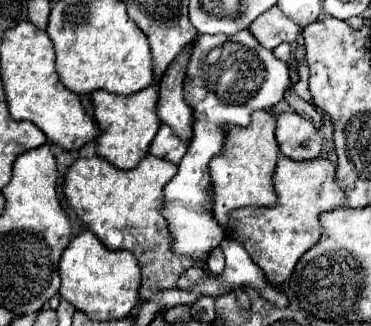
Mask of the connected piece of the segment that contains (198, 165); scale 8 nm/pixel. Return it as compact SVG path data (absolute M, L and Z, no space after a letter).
M239 31L233 37L227 35L199 35L193 43L191 51L191 61L187 65L187 77L185 77L185 101L193 109L193 137L189 145L189 153L181 159L179 163L179 173L173 177L169 185L165 185L165 209L163 215L167 217L169 229L173 233L173 249L179 255L191 255L191 257L203 257L207 255L221 243L225 237L225 231L221 225L217 225L211 207L209 207L209 195L207 189L211 185L209 177L209 161L219 155L225 147L225 129L231 125L237 127L247 127L251 125L251 115L255 111L267 111L275 107L281 99L283 93L287 93L291 81L289 81L289 69L287 63L279 61L271 49L265 49L259 45L253 33L249 31Z

